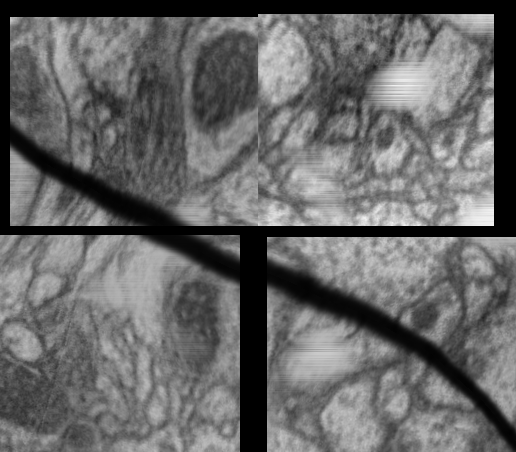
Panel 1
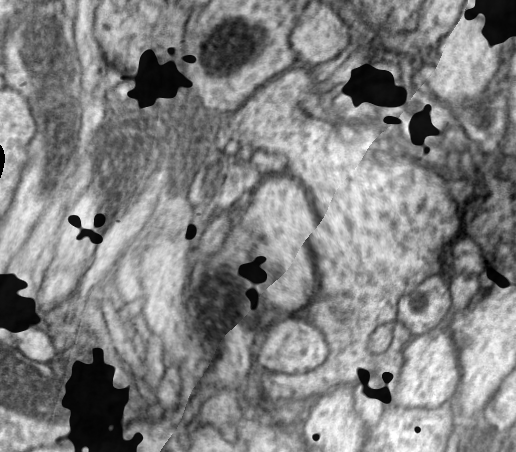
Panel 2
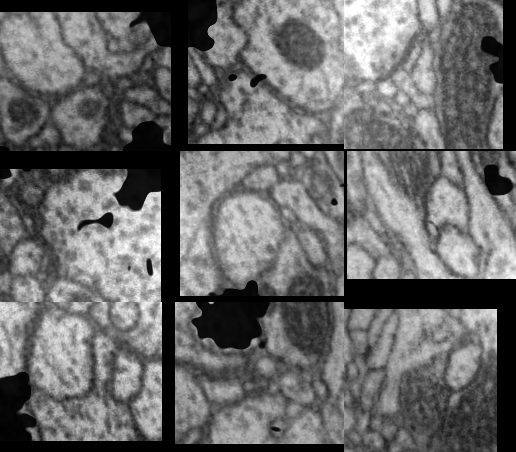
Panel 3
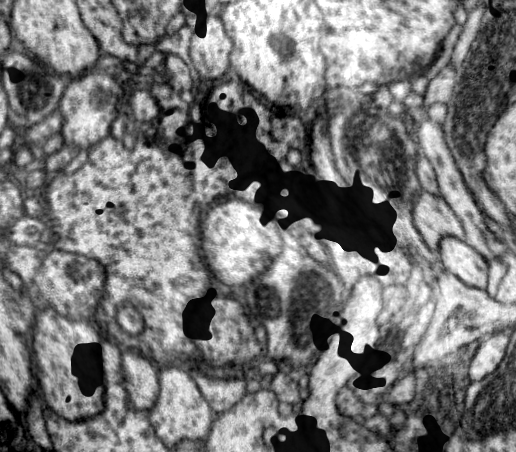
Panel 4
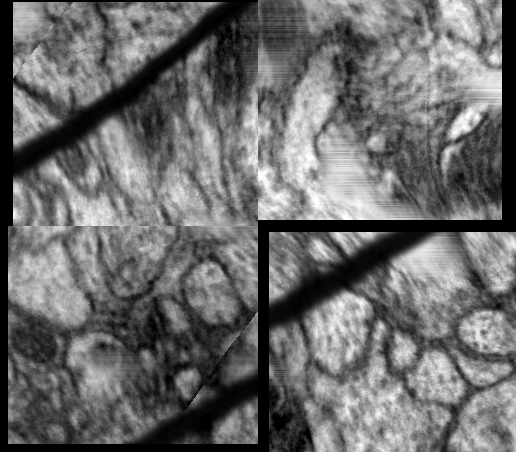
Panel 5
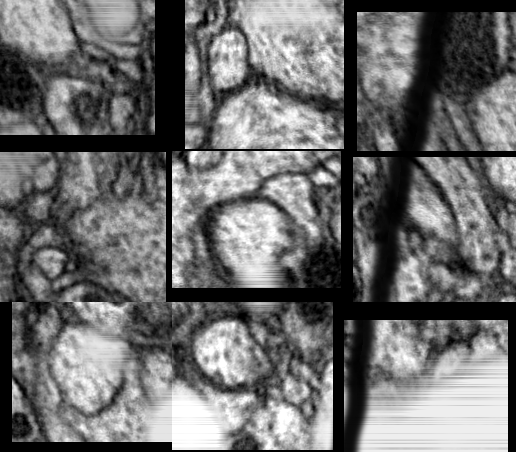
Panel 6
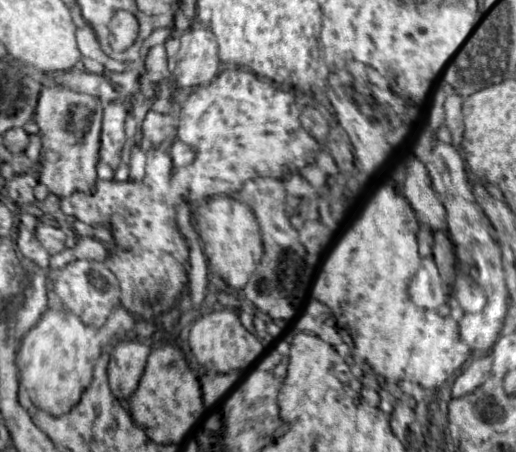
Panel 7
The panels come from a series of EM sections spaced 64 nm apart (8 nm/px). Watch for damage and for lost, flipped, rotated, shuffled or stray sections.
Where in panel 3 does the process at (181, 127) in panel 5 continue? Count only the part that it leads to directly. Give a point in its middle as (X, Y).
(451, 168)

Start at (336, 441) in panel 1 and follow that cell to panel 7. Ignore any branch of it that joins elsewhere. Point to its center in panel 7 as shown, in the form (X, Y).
(166, 404)

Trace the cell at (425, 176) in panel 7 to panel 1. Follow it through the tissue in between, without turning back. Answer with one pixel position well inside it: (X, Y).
(43, 287)

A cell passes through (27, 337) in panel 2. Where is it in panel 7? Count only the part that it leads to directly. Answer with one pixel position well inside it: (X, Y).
(477, 374)

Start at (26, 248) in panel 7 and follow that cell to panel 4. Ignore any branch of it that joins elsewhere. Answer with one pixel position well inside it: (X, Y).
(22, 258)

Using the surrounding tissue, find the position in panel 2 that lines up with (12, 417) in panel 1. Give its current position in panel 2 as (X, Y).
(22, 410)

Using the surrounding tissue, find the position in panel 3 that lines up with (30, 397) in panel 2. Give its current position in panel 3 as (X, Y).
(468, 433)

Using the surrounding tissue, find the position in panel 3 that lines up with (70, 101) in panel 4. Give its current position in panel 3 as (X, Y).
(60, 114)

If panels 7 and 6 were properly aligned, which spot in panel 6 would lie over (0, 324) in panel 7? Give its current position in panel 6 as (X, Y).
(17, 335)

